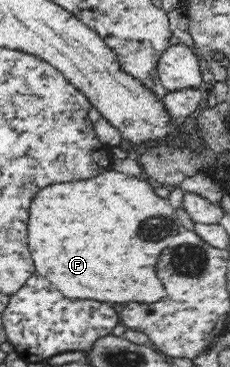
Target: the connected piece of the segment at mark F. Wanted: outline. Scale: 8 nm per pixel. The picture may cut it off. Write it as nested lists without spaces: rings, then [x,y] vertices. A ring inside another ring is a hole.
[[[114,170],[78,181],[58,183],[34,197],[30,207],[28,243],[40,277],[46,277],[70,299],[91,299],[102,303],[156,303],[166,295],[158,277],[158,259],[168,247],[168,239],[183,231],[175,209],[154,192],[148,180],[140,180]]]

